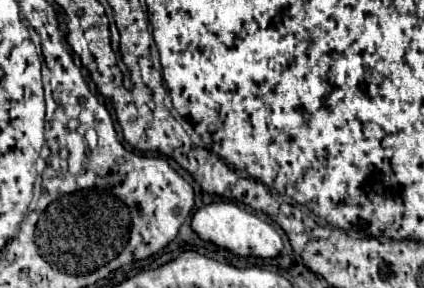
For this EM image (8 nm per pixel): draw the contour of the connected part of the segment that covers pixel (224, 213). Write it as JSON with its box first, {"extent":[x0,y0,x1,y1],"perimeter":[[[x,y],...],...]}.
{"extent":[191,201,283,257],"perimeter":[[[217,201],[211,205],[201,207],[195,215],[193,215],[193,223],[191,223],[193,231],[205,239],[215,243],[217,247],[223,247],[235,255],[243,255],[243,257],[277,257],[283,249],[283,241],[281,235],[263,219],[259,219],[257,215],[239,209],[237,205],[229,203],[229,201]]]}

